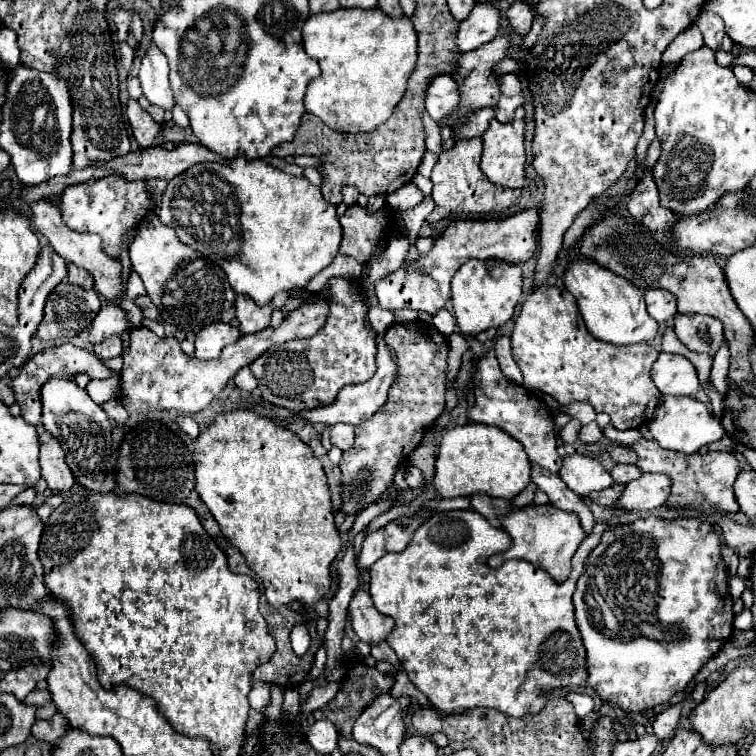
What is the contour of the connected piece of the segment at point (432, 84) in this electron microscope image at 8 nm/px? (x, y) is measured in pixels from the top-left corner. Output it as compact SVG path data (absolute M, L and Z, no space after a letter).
M443 73L431 77L427 85L427 97L425 97L425 109L429 115L439 123L439 119L445 119L455 111L459 105L459 89L455 87L455 81Z

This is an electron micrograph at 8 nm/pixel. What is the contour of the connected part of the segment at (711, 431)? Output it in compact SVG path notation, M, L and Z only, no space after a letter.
M667 395L661 397L655 415L649 421L649 433L663 449L681 453L697 453L703 445L709 445L725 435L719 417L715 417L715 413L707 405L693 397L667 397Z

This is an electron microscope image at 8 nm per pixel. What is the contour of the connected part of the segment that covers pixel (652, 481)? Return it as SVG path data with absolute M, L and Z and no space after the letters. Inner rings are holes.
M641 475L639 479L625 485L623 495L615 501L613 507L623 511L651 511L663 505L667 491L667 475Z

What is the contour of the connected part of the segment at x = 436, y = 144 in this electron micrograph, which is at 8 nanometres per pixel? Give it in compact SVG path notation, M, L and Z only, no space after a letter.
M427 111L421 115L423 119L423 127L425 127L425 147L427 151L433 151L433 153L441 153L441 137L439 137L439 125L427 115Z

